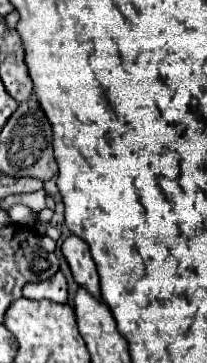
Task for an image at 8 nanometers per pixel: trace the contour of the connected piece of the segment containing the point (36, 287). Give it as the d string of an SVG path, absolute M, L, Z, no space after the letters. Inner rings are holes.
M57 272L53 278L27 284L23 288L23 296L29 300L51 300L57 304L67 304L67 282L61 272Z

